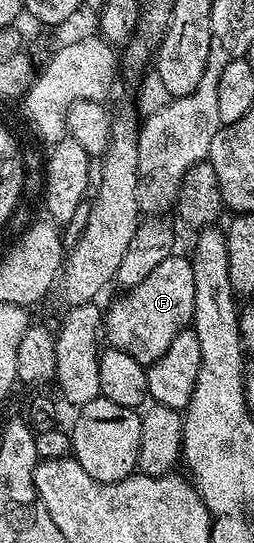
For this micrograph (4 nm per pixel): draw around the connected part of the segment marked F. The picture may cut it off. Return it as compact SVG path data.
M173 253L141 285L132 287L122 292L120 299L115 299L111 303L111 308L105 311L105 339L110 346L121 349L133 357L133 361L144 365L150 365L159 360L161 355L169 349L173 342L173 337L177 333L188 330L192 326L195 317L195 302L197 301L197 289L193 285L193 265L190 258L185 254Z

